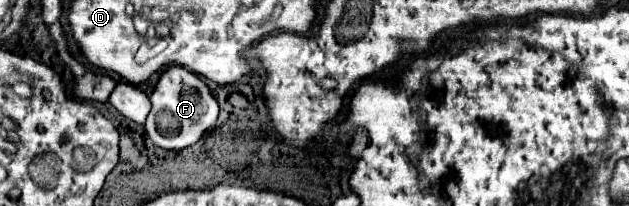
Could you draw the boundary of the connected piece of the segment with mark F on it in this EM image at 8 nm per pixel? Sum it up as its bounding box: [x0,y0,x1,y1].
[145,67,219,149]

